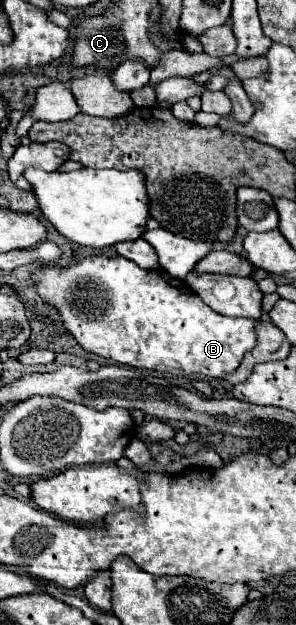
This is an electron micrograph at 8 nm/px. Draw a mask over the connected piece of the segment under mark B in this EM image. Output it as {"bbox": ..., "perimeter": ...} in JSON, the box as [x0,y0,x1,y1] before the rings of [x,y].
{"bbox":[31,255,259,379],"perimeter":[[[91,255],[91,257],[85,257],[81,259],[79,263],[73,263],[69,267],[57,267],[57,265],[45,265],[37,271],[33,271],[31,275],[35,287],[37,287],[37,293],[39,297],[53,305],[59,315],[61,315],[61,321],[63,321],[63,327],[69,335],[75,337],[75,341],[87,351],[87,353],[93,353],[93,355],[99,355],[99,357],[105,357],[105,359],[113,359],[115,363],[121,363],[121,365],[131,365],[131,367],[139,367],[139,369],[153,369],[153,371],[159,371],[159,373],[171,373],[171,375],[203,375],[203,377],[209,377],[209,379],[225,379],[229,373],[233,373],[243,355],[247,351],[251,351],[255,345],[257,345],[257,335],[255,335],[255,325],[259,325],[259,319],[233,319],[233,317],[225,317],[225,315],[219,315],[215,313],[209,305],[205,305],[183,281],[175,281],[175,277],[171,277],[167,271],[163,269],[141,269],[137,267],[135,263],[127,261],[125,257],[121,255]]]}

